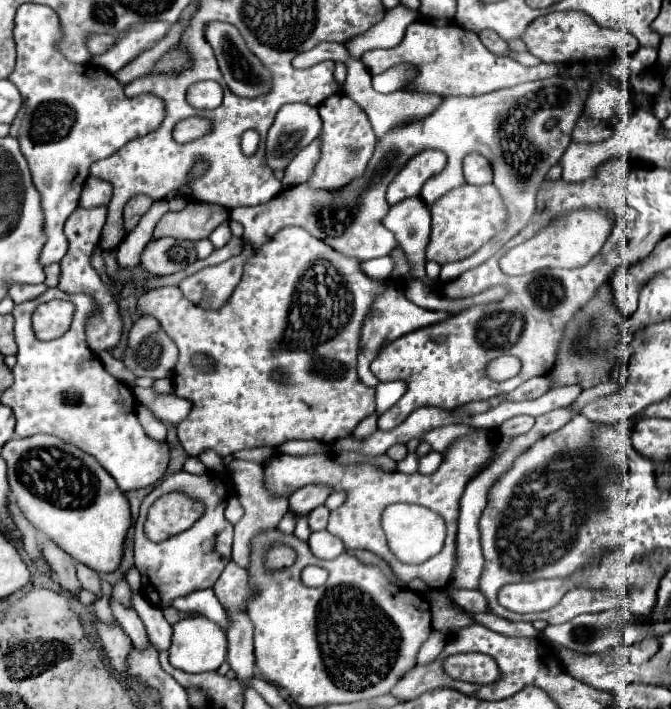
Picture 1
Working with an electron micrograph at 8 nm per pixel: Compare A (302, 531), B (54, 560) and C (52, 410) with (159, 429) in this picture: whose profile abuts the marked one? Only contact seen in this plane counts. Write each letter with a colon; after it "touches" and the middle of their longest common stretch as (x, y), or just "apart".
A: apart
B: apart
C: touches (144, 428)

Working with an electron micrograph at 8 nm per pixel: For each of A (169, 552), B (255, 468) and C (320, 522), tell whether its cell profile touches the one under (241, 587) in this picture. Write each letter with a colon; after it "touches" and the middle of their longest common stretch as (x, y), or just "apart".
A: touches (221, 573)
B: touches (238, 564)
C: apart

